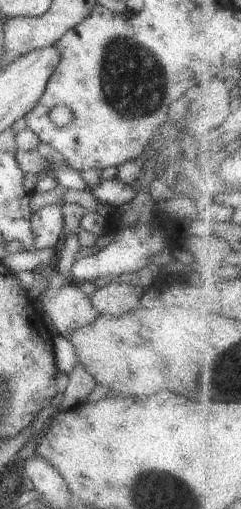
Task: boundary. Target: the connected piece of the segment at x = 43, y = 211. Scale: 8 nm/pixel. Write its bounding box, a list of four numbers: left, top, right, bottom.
[30,205,62,250]

